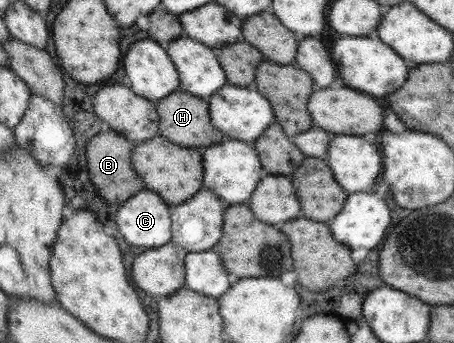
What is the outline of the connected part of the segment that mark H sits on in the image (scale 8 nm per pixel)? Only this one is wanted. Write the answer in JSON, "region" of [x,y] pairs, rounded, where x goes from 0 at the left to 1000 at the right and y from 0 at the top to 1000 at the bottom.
{"region":[[[383,262],[361,286],[346,292],[339,309],[350,344],[346,391],[379,420],[392,420],[405,431],[445,431],[447,437],[454,426],[474,423],[493,402],[493,391],[463,362],[458,300],[449,289]]]}

